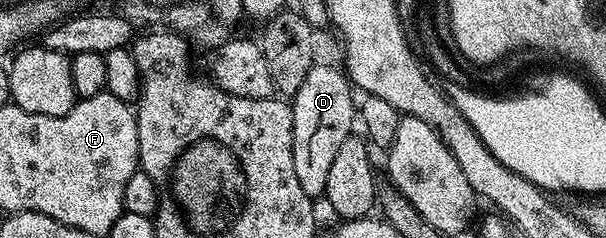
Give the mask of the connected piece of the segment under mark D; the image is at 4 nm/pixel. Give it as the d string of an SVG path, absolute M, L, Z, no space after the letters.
M316 62L308 70L300 90L292 97L294 109L294 141L292 142L292 163L296 165L296 178L304 194L312 198L323 195L328 186L328 170L340 151L344 138L355 131L356 100L350 97L352 85L349 76L341 67Z

